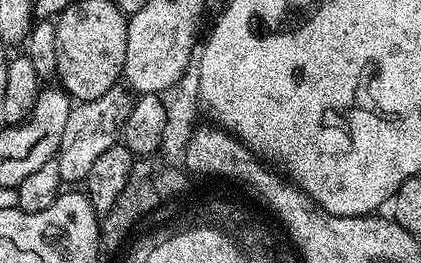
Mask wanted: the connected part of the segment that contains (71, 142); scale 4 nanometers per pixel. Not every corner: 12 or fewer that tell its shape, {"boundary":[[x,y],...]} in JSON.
{"boundary":[[114,88],[77,102],[55,159],[62,183],[84,183],[118,145],[134,99]]}

